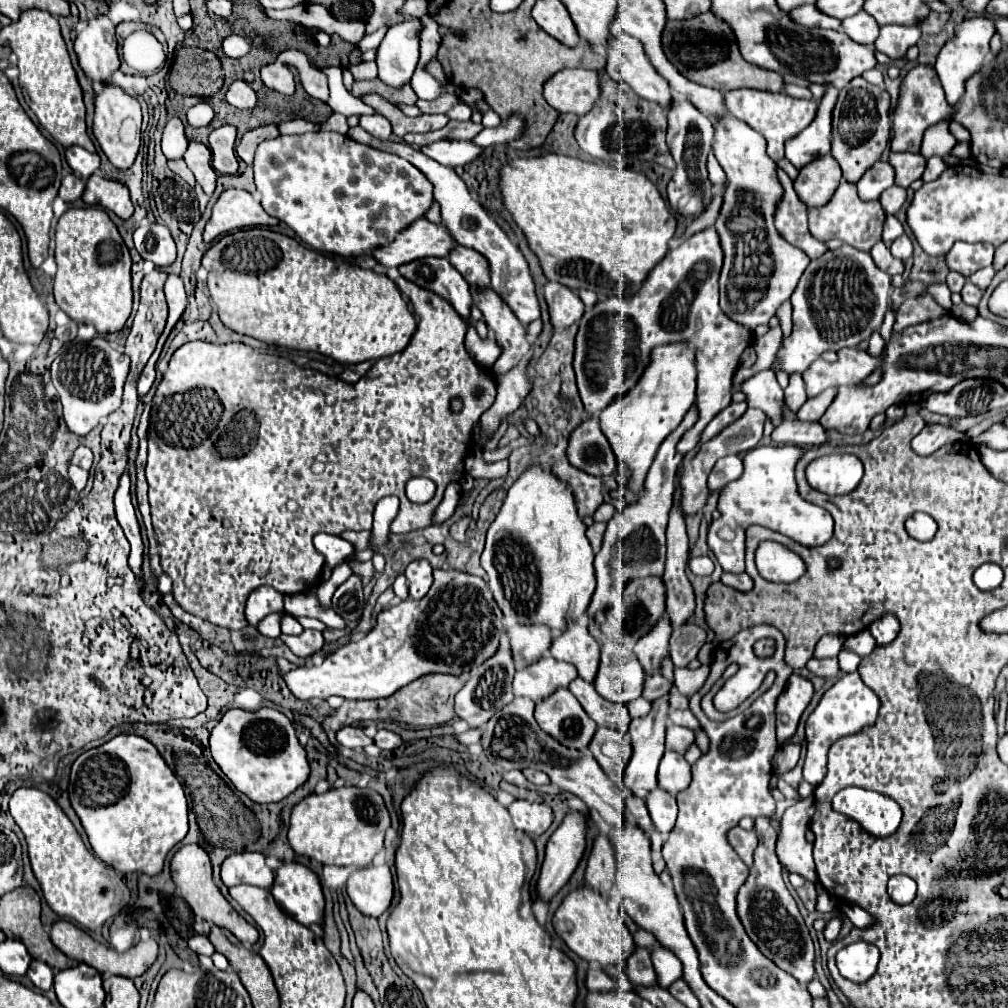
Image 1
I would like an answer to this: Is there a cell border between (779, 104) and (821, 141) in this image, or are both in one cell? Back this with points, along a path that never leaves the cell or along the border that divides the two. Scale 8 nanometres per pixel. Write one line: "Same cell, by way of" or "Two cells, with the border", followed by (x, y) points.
Two cells, with the border (784, 158), (784, 144), (790, 138), (795, 137), (795, 135), (801, 134), (801, 131), (804, 131), (813, 122), (817, 114), (818, 104)

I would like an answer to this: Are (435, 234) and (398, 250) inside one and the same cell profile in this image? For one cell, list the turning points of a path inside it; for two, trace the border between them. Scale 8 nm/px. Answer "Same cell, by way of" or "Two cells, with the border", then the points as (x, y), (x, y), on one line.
Same cell, by way of (417, 241)

